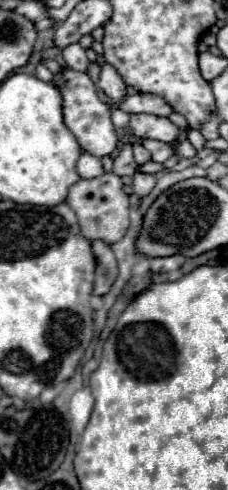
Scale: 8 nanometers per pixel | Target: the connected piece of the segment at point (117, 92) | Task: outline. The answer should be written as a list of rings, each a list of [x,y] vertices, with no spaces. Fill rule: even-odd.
[[[108,63],[102,65],[98,87],[112,99],[114,105],[118,105],[126,97],[126,85],[124,85],[122,77],[118,77],[116,69],[112,65],[108,65]]]

